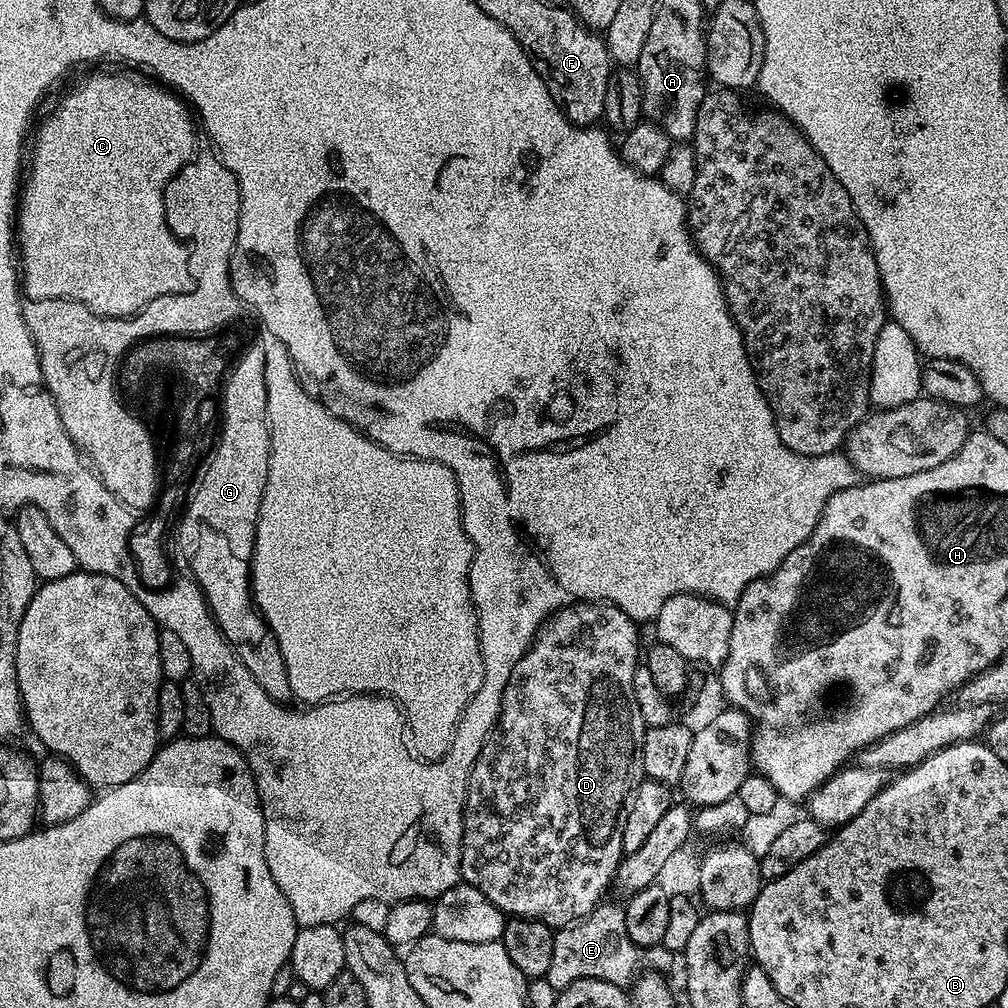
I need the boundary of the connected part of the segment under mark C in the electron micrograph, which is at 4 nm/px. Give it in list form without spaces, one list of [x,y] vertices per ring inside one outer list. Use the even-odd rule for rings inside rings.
[[[92,76],[89,80],[82,81],[73,92],[66,93],[57,102],[56,109],[41,122],[40,129],[36,132],[36,141],[33,144],[31,141],[32,165],[29,168],[27,165],[26,179],[18,192],[18,207],[14,221],[14,240],[18,245],[22,292],[28,300],[73,300],[89,308],[95,316],[123,320],[125,316],[133,316],[136,312],[142,311],[156,298],[183,298],[191,293],[194,285],[192,271],[188,265],[188,250],[185,243],[172,233],[166,222],[164,191],[168,183],[184,169],[197,151],[197,125],[185,101],[179,95],[155,83],[140,80],[131,80],[128,76]]]

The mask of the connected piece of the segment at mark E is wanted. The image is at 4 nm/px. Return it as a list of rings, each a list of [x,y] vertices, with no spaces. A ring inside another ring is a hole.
[[[601,903],[582,920],[577,920],[568,927],[559,929],[553,935],[554,955],[550,957],[550,970],[547,980],[550,986],[557,990],[570,986],[570,982],[578,982],[582,978],[598,978],[606,982],[614,982],[621,986],[628,986],[636,977],[645,971],[644,956],[648,956],[647,967],[660,974],[672,964],[672,956],[667,952],[667,947],[657,946],[645,949],[630,942],[626,934],[626,918],[623,907]]]

